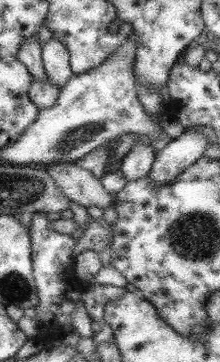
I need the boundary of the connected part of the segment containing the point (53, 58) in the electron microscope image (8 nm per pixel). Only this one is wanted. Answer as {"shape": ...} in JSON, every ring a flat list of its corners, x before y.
{"shape":[[56,39,41,44,41,60,49,83,60,89,73,74,69,66,69,54]]}

